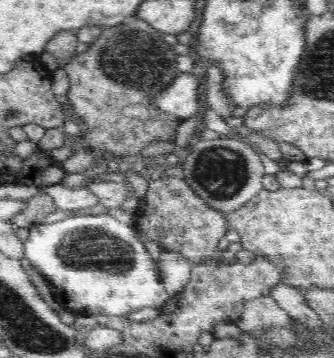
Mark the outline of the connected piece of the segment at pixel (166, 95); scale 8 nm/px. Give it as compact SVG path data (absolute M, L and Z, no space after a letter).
M181 73L175 76L169 87L165 87L159 95L153 97L153 107L168 115L174 115L181 122L187 121L197 112L201 87L203 85L199 73Z

